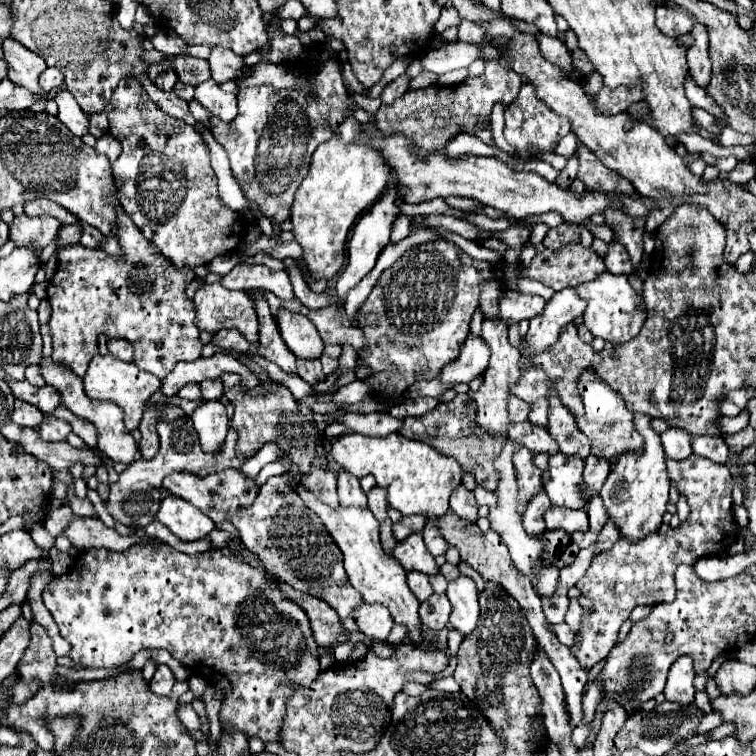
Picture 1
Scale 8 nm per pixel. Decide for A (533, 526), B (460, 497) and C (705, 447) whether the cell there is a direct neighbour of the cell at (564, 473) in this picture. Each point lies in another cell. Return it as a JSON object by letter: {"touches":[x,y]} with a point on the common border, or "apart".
{"A":{"touches":[548,497]},"B":"apart","C":"apart"}

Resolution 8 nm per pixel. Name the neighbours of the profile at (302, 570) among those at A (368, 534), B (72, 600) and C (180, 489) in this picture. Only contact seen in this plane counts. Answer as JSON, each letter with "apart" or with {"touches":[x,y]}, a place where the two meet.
{"A":{"touches":[331,536]},"B":{"touches":[267,572]},"C":{"touches":[245,506]}}

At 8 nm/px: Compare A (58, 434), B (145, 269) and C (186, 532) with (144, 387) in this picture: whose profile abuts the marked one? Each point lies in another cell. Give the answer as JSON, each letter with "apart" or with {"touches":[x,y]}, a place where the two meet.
{"A":"apart","B":{"touches":[146,371]},"C":"apart"}

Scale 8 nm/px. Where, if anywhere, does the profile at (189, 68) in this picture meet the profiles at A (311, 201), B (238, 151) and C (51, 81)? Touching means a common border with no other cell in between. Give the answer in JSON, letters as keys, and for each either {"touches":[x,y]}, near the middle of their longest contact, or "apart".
{"A":"apart","B":"apart","C":"apart"}

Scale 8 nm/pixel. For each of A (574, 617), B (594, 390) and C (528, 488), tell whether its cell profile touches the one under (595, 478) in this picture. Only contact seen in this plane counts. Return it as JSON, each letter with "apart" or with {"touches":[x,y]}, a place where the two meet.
{"A":"apart","B":{"touches":[600,456]},"C":"apart"}

